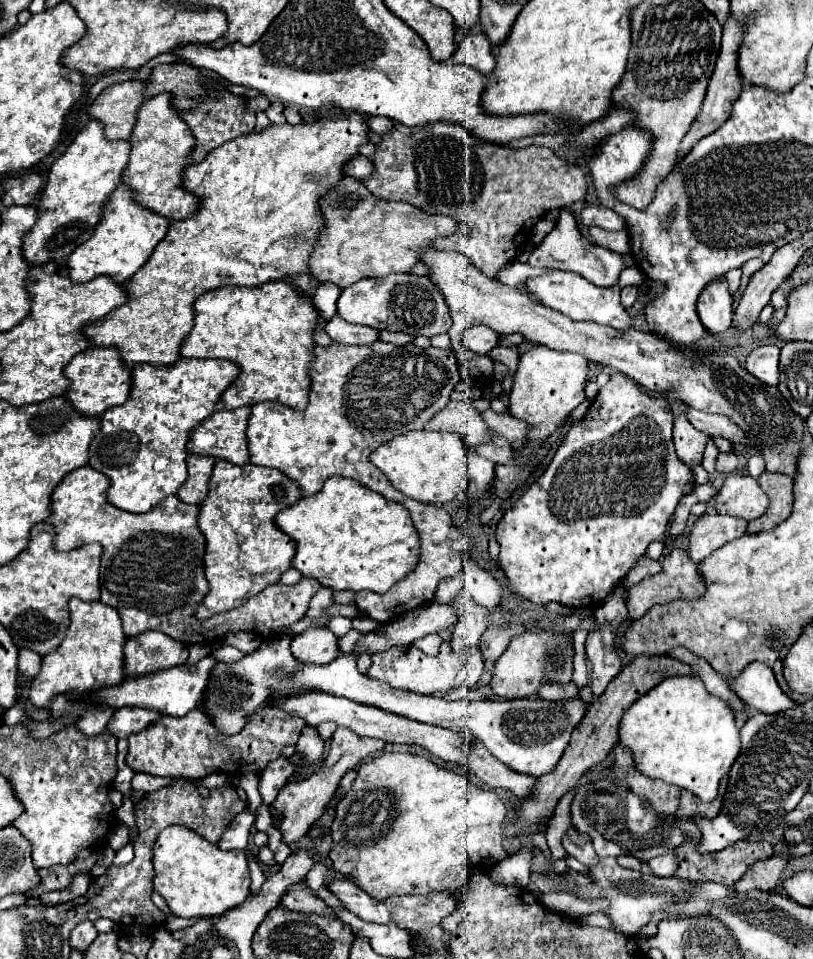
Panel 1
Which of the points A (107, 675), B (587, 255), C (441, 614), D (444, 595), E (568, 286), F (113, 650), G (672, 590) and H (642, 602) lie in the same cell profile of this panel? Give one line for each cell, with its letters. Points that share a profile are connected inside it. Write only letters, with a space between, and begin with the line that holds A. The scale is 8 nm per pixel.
A F
B
C
D
E
G H

